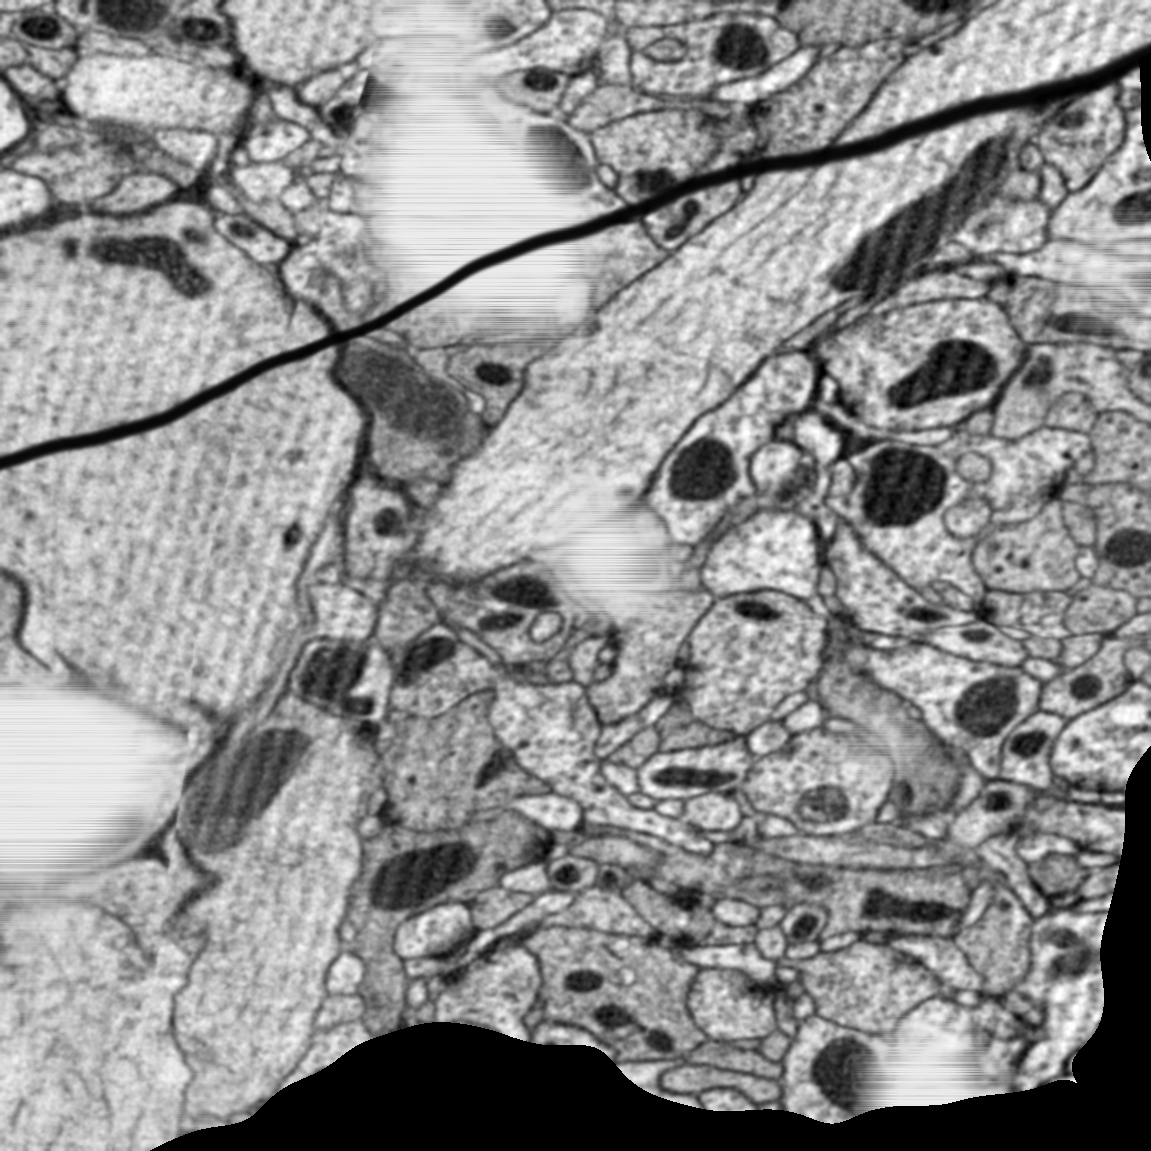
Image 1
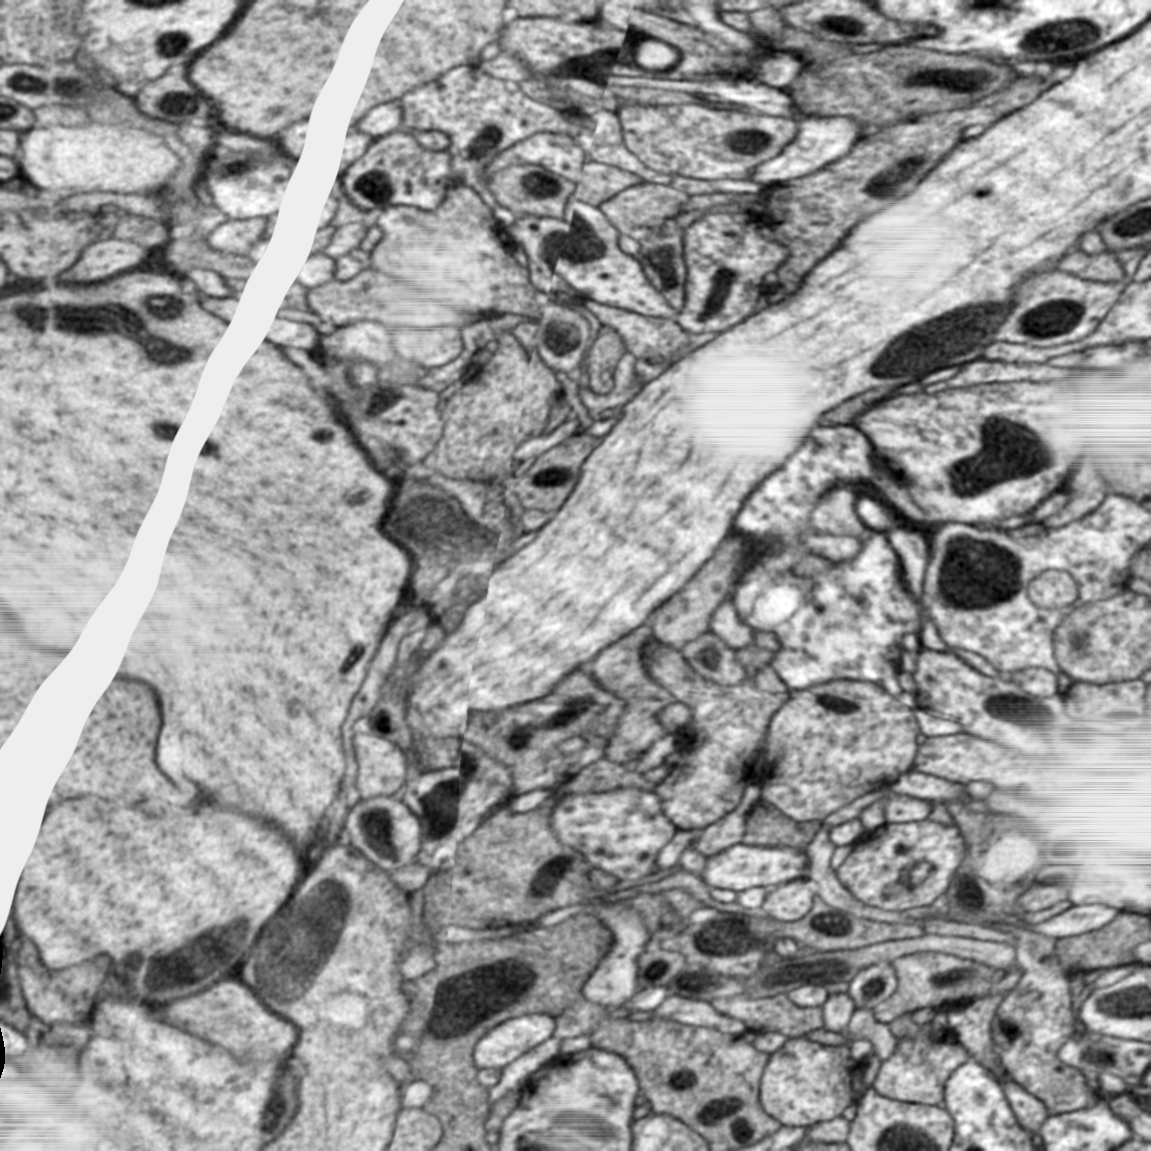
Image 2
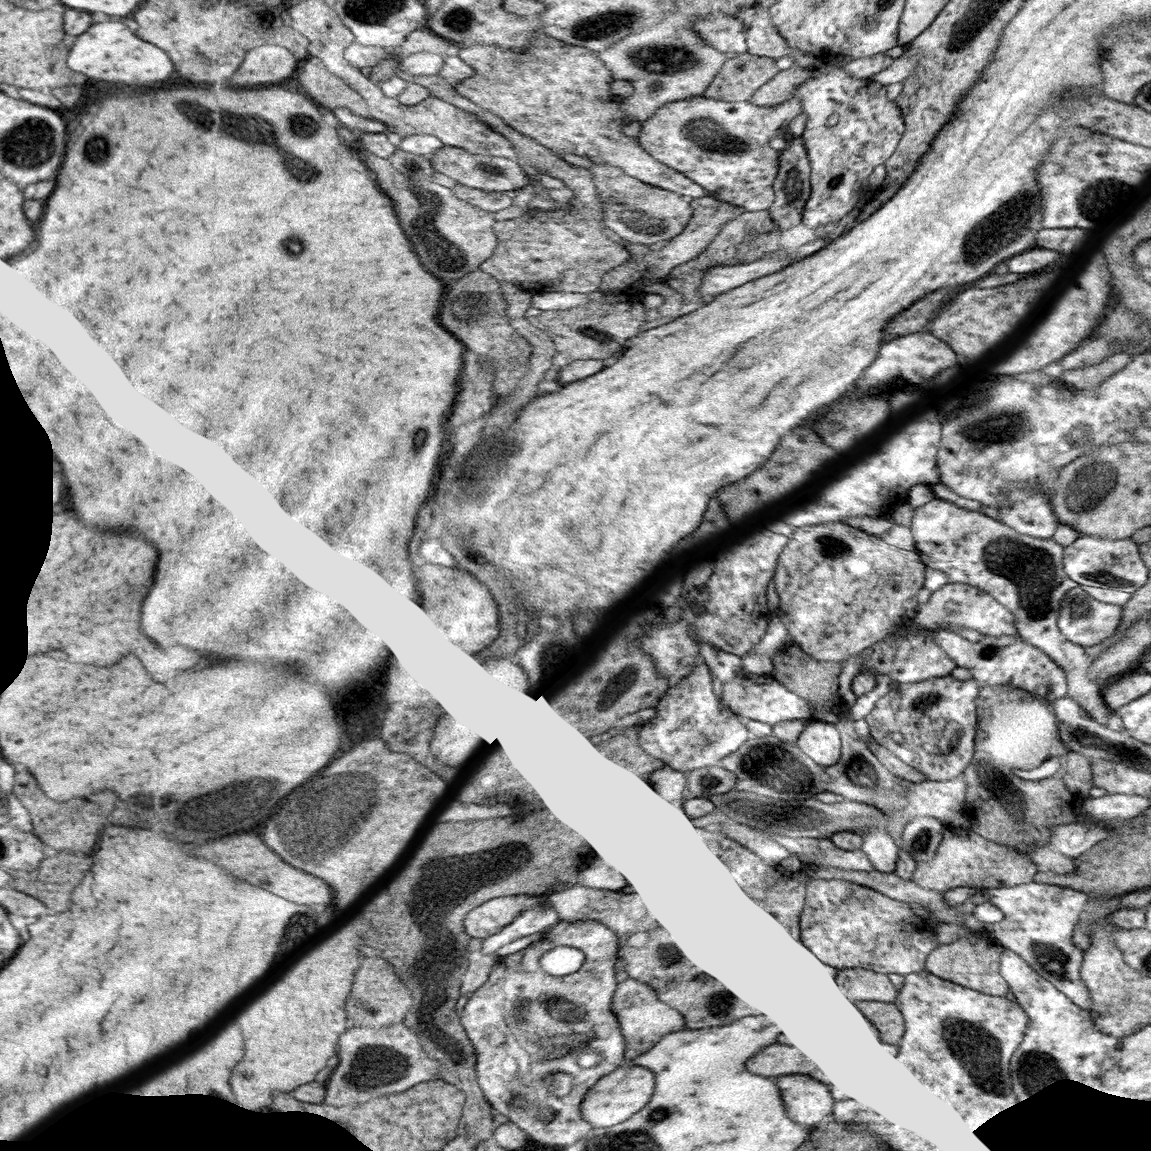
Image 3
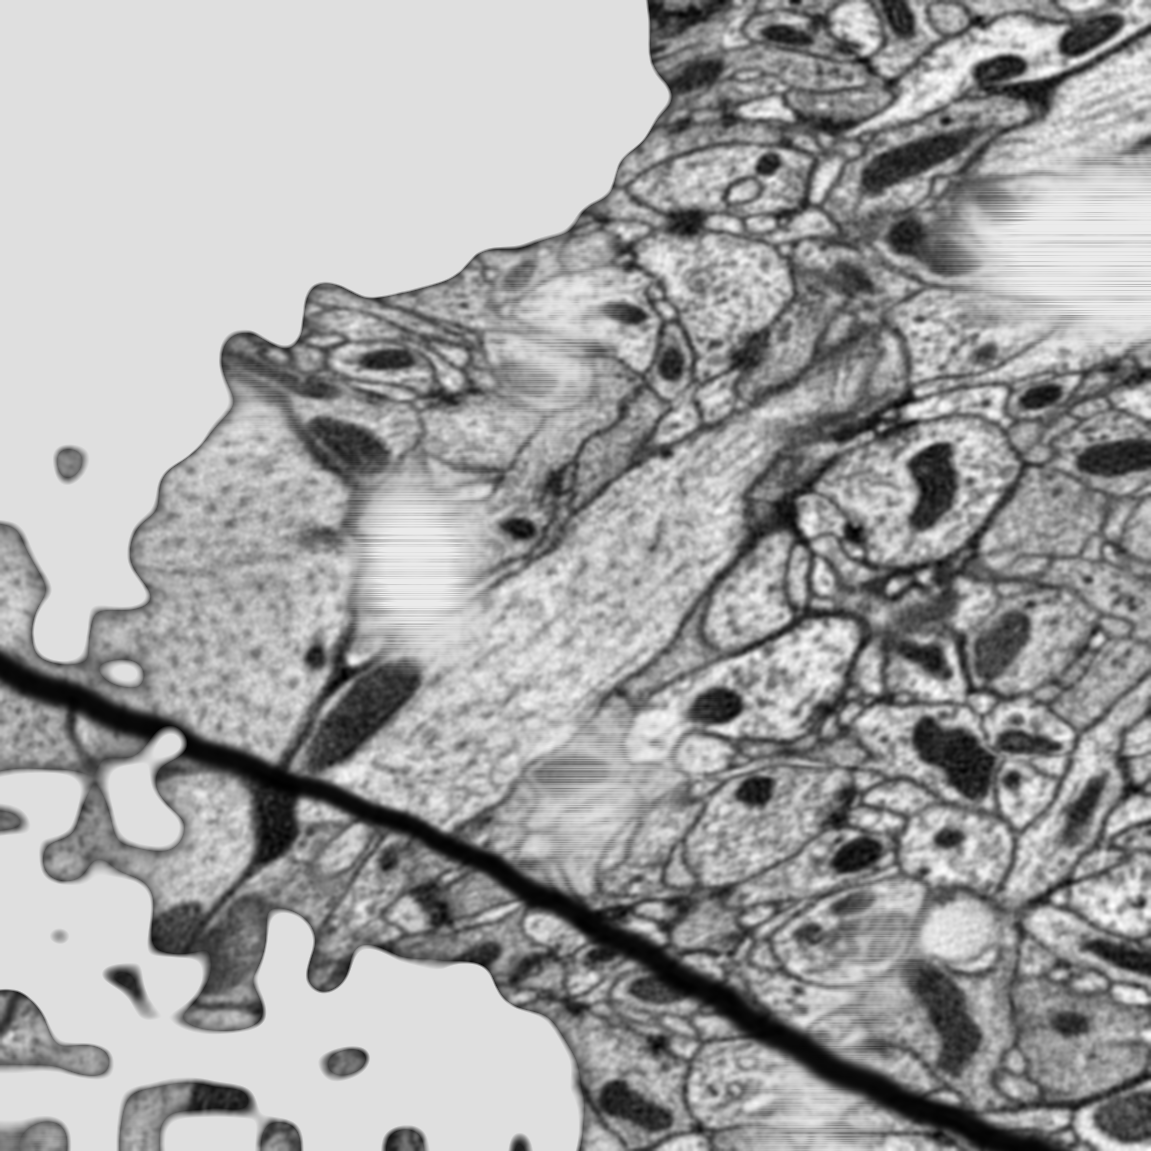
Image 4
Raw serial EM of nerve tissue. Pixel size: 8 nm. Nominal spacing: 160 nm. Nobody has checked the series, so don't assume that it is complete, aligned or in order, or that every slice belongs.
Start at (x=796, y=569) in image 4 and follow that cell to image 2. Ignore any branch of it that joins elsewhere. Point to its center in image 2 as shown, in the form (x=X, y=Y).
(x=837, y=515)

